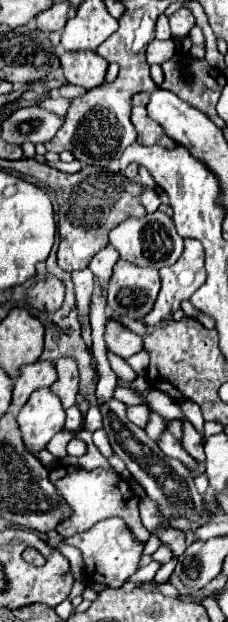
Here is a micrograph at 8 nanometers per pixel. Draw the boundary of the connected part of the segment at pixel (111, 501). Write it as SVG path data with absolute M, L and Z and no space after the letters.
M61 464L57 466L51 474L49 474L49 480L57 486L57 492L69 502L69 506L73 508L73 514L71 518L67 518L65 522L61 522L57 526L57 532L67 538L67 536L73 536L73 534L81 534L81 532L87 532L91 526L95 526L97 522L105 520L105 518L111 518L111 516L119 516L123 518L129 528L133 530L133 534L141 540L141 542L147 542L147 528L141 524L141 518L137 514L137 498L133 494L129 484L119 478L117 474L113 472L107 472L103 468L95 468L95 470L83 470L83 468L77 468L77 466L67 466L67 464Z

